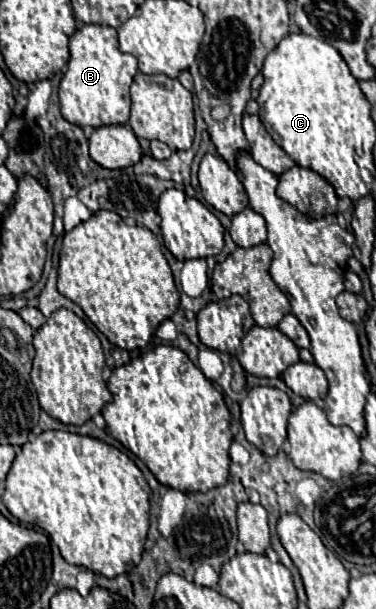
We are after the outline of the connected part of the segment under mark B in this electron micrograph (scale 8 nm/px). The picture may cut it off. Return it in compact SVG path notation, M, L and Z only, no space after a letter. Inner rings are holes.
M85 24L69 40L69 70L59 86L61 114L75 126L121 126L129 122L129 86L137 72L137 60L119 50L117 30L109 26Z

